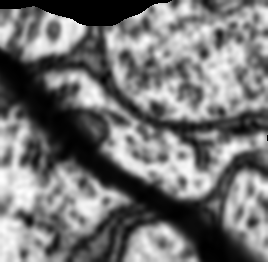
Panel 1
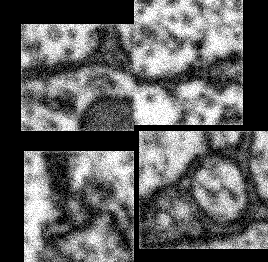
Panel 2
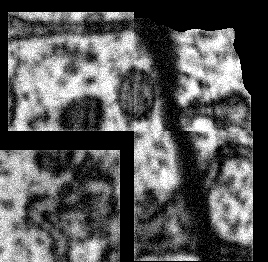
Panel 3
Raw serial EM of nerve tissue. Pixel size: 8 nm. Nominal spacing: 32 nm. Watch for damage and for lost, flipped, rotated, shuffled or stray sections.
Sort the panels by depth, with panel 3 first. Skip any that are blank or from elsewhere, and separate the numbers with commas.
3, 2, 1

